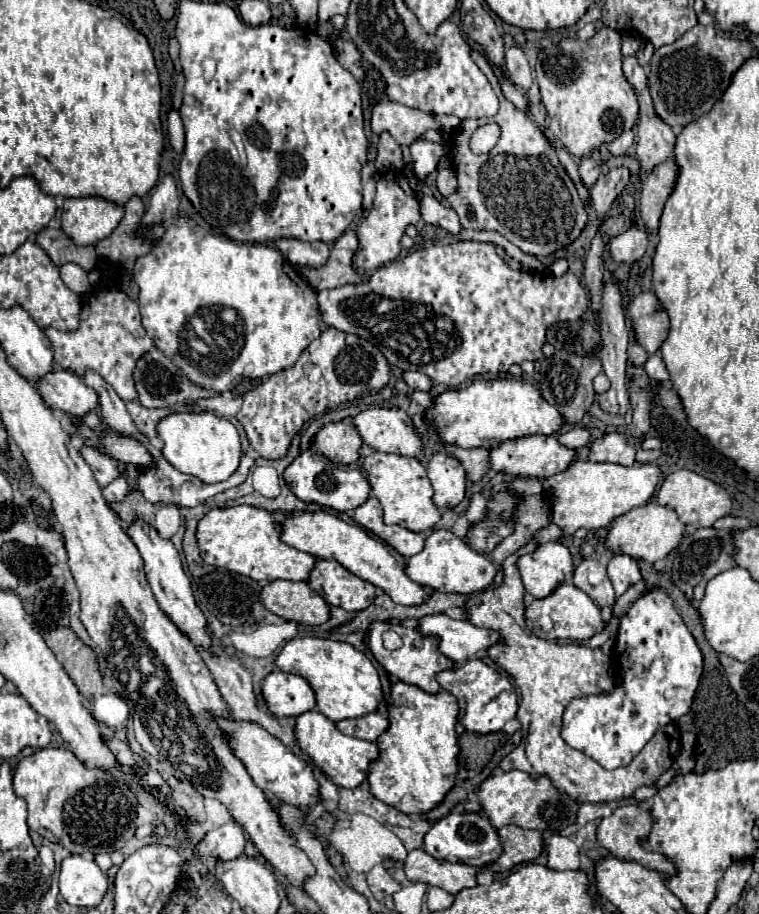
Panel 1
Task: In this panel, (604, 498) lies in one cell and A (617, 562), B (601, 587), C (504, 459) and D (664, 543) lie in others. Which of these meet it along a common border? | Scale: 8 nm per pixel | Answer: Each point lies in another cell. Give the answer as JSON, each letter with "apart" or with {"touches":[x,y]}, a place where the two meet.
{"A":"apart","B":"apart","C":{"touches":[558,472]},"D":{"touches":[627,512]}}

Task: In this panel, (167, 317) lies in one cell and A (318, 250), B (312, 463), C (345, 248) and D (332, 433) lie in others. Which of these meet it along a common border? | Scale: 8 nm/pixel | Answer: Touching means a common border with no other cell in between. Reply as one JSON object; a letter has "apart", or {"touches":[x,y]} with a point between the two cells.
{"A":{"touches":[283,255]},"B":"apart","C":{"touches":[308,282]},"D":"apart"}

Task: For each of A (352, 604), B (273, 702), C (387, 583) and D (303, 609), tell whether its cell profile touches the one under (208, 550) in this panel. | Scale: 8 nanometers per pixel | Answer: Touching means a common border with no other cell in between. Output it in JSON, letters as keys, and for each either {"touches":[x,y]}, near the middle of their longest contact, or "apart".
{"A":{"touches":[311,569]},"B":"apart","C":{"touches":[289,544]},"D":{"touches":[285,578]}}

